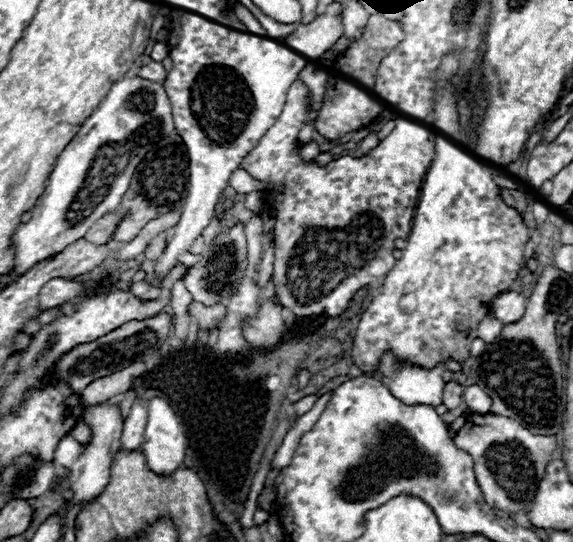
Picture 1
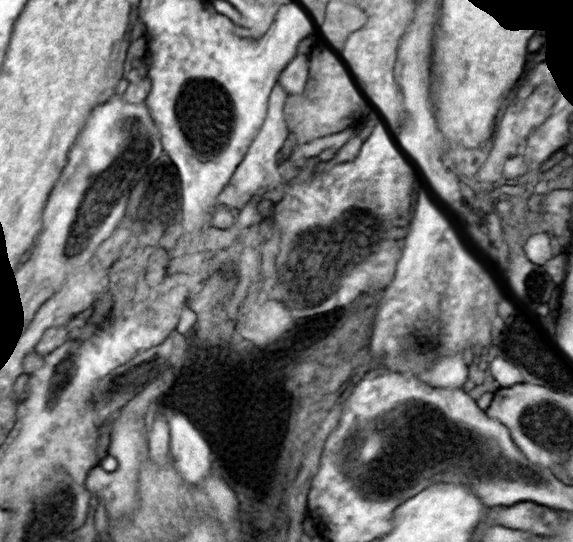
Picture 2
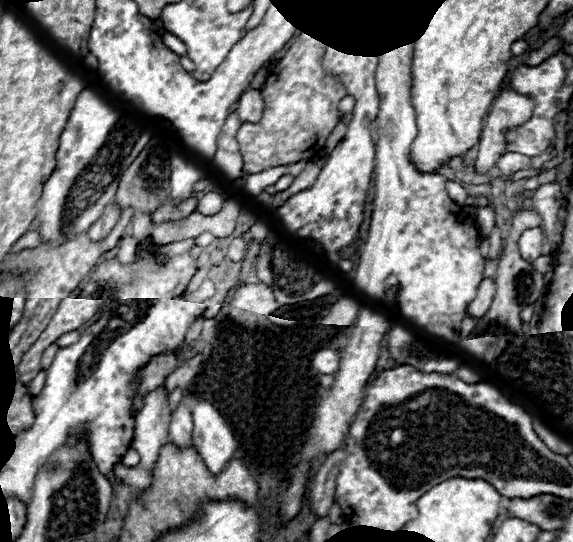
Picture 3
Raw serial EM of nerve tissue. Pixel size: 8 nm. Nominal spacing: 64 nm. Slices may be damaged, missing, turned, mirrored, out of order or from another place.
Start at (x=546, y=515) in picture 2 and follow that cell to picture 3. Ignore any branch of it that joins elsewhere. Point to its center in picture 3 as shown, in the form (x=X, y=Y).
(x=549, y=512)

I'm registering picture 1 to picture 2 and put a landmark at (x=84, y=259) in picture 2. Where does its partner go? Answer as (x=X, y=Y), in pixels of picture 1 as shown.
(x=86, y=226)

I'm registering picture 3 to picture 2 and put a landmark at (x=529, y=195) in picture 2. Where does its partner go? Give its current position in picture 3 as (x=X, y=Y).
(x=522, y=190)

